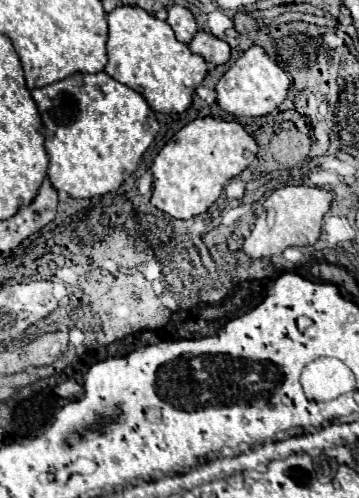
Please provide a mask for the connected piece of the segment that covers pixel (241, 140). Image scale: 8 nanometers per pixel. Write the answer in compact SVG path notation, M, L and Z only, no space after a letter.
M212 116L196 118L180 128L174 138L158 152L152 164L154 190L152 204L180 220L188 220L206 212L228 180L238 176L256 158L258 144L236 120L220 120Z

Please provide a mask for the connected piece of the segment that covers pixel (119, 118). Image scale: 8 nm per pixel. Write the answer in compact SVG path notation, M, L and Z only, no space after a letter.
M106 72L98 74L72 74L60 82L48 84L44 88L34 88L32 98L38 106L46 128L46 150L50 156L48 176L56 190L68 192L72 198L92 198L116 190L122 180L122 170L132 174L146 148L156 138L160 126L154 116L154 110L148 106L142 94L120 84Z

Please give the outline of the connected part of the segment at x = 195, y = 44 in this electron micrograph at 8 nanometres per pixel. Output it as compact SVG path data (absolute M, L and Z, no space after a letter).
M198 30L194 34L194 38L190 40L188 48L192 48L192 52L204 56L204 60L208 64L224 64L230 58L230 46L206 30Z

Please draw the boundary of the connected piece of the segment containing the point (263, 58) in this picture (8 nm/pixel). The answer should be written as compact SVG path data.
M250 46L218 80L216 102L234 116L264 116L278 108L288 94L290 80L286 72L268 58L262 46Z

